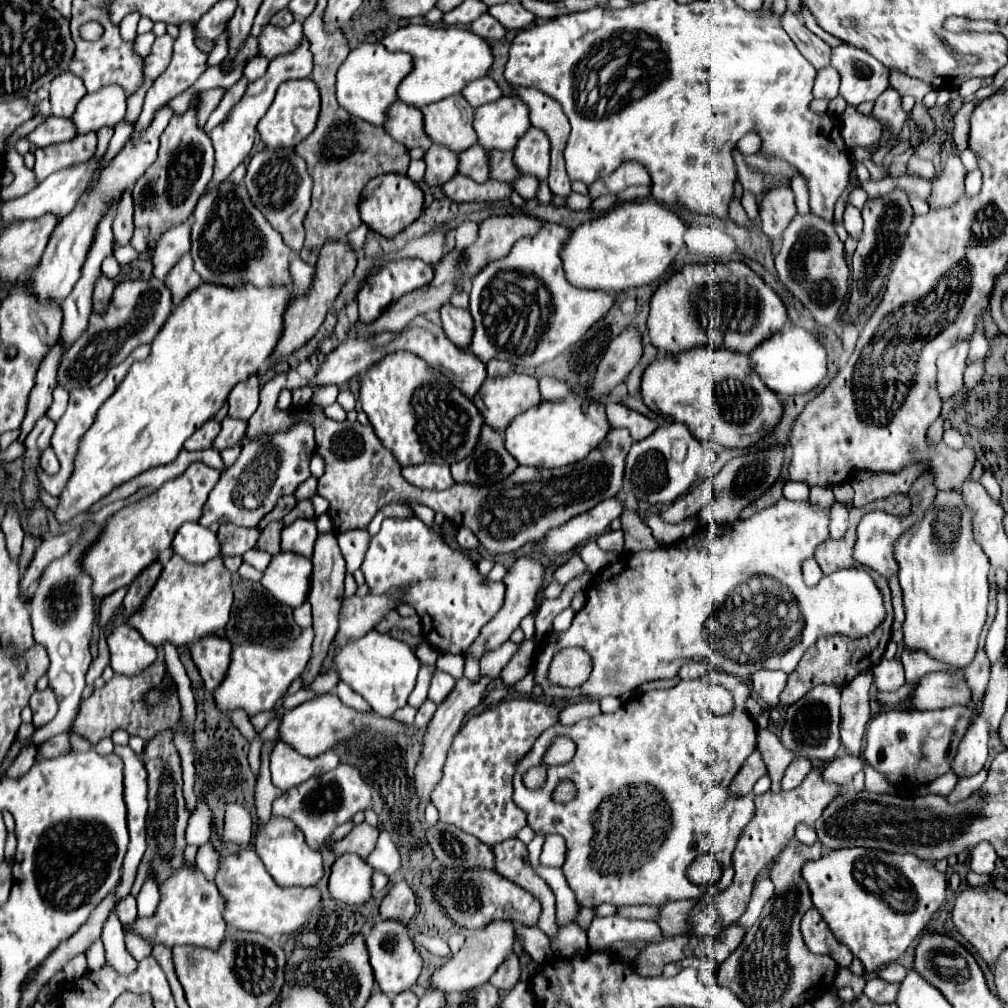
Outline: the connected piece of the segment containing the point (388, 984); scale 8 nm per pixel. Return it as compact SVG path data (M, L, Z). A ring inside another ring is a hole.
M380 919L368 933L366 937L366 947L370 953L370 965L374 969L374 979L380 985L380 989L388 995L388 997L396 997L400 991L410 989L424 967L424 959L420 949L416 947L408 925L398 921L398 919Z

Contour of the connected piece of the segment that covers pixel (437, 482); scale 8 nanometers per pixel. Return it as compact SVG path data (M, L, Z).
M420 463L402 467L402 477L420 489L446 489L454 483L446 463Z

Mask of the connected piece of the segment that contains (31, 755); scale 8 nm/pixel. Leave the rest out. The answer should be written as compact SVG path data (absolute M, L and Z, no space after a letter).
M32 743L26 745L24 751L20 751L20 753L16 755L14 763L6 769L6 775L10 777L10 775L22 775L22 773L26 773L26 771L32 767L32 763L36 761L36 751L38 751L36 745L32 745Z

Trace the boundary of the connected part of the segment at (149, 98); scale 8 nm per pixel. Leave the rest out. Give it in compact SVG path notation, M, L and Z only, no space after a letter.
M182 27L180 29L180 37L174 41L174 53L172 53L172 61L170 61L168 69L154 81L154 85L146 93L146 103L142 107L142 113L138 117L138 123L136 123L136 129L134 129L132 137L138 135L138 131L142 131L142 127L150 125L150 121L154 119L154 113L160 107L170 103L178 93L186 91L206 71L206 59L208 59L208 55L202 55L202 51L198 51L198 47L194 47L194 33L190 31L190 27Z

